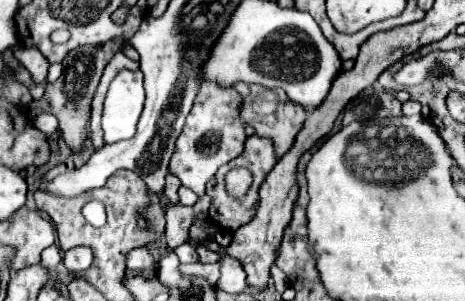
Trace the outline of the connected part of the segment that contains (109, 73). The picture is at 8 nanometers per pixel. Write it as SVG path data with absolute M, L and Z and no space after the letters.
M118 51L118 53L114 55L114 59L110 61L108 69L104 69L104 75L102 75L102 81L100 81L96 93L106 95L106 89L108 89L108 85L110 85L110 79L116 77L116 73L120 73L122 69L128 69L128 65L130 65L132 71L138 71L138 69L140 69L138 61L132 61L132 59L128 59L128 57L124 55L124 51Z

